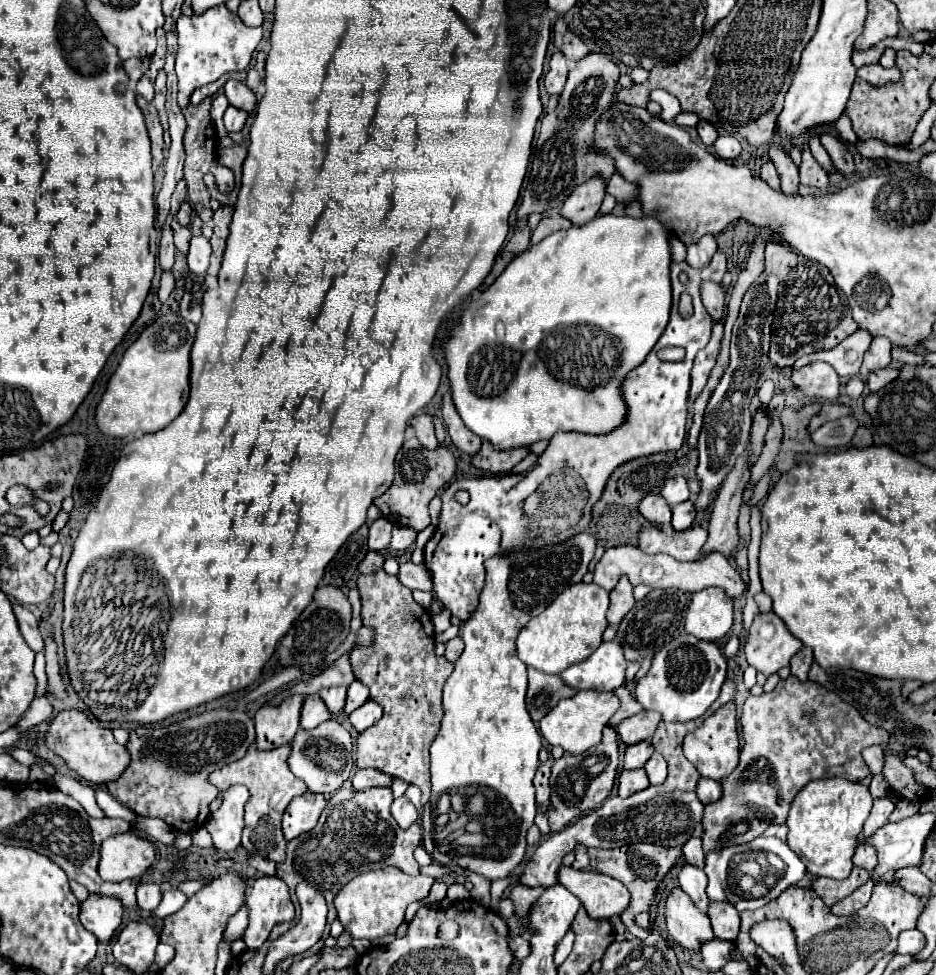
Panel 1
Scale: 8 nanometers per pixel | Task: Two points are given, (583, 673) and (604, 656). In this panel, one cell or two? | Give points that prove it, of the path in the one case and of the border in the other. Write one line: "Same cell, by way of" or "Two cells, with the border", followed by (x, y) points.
Same cell, by way of (595, 664)

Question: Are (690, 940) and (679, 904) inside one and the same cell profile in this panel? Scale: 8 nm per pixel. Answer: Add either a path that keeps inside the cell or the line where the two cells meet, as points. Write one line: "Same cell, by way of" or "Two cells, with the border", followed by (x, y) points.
Same cell, by way of (689, 922)

